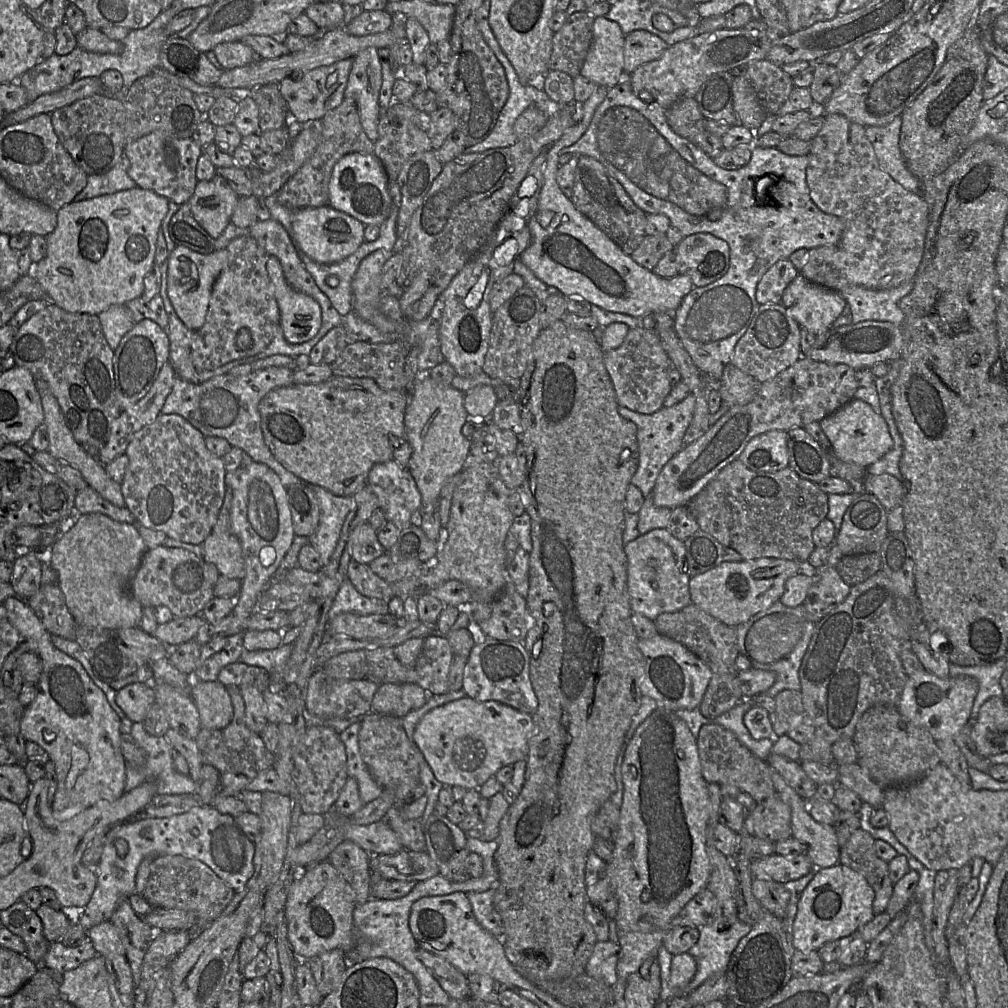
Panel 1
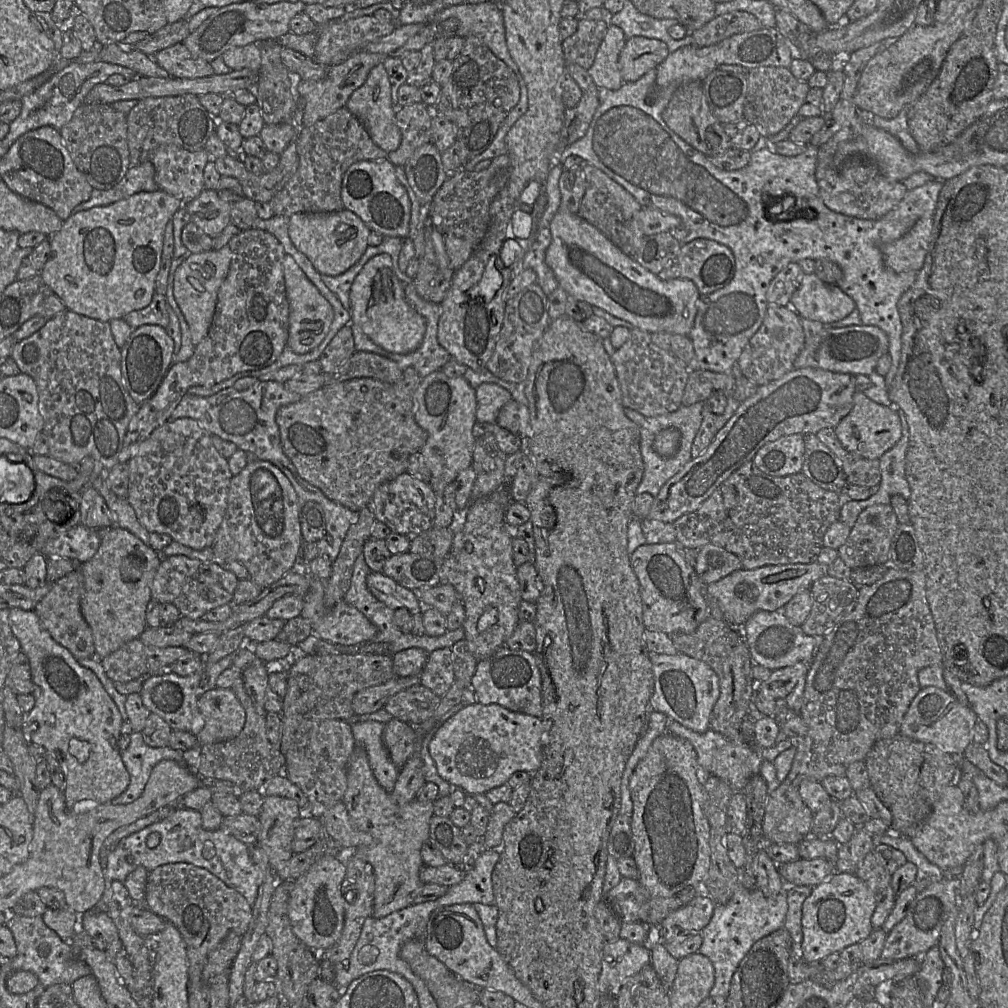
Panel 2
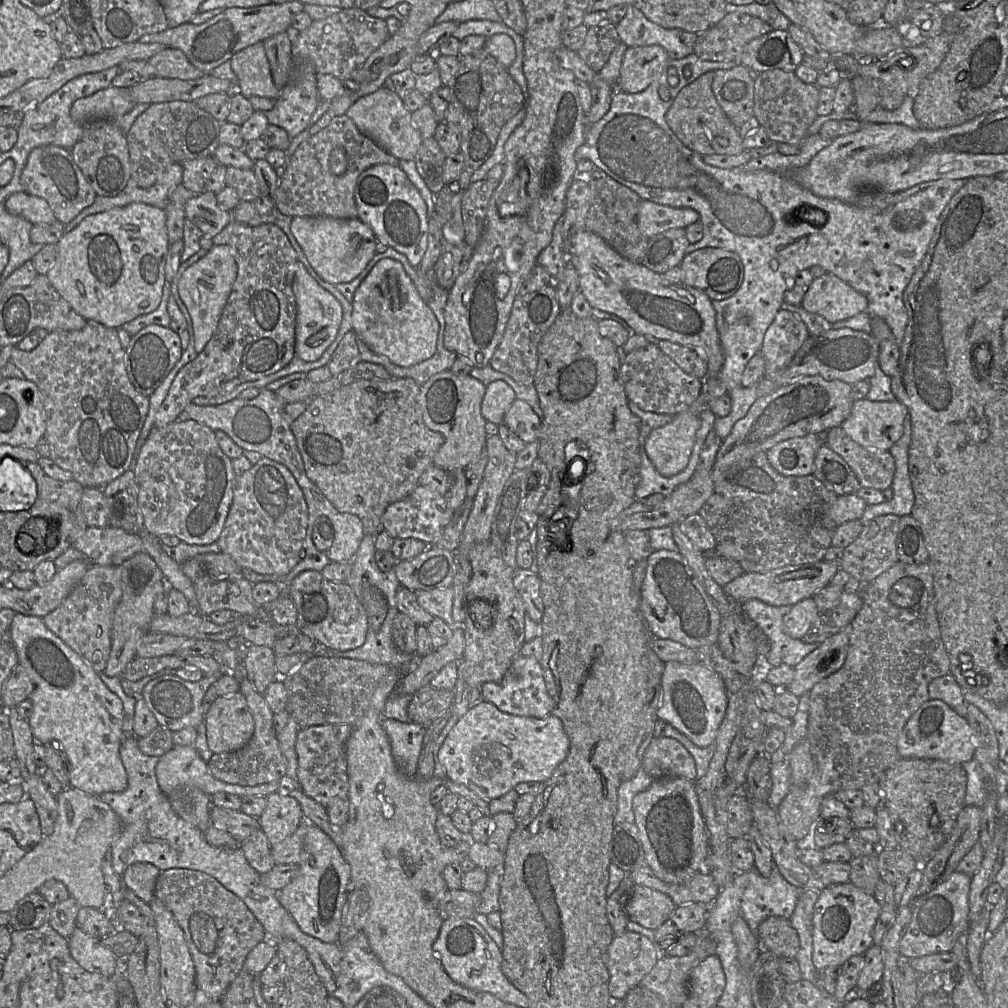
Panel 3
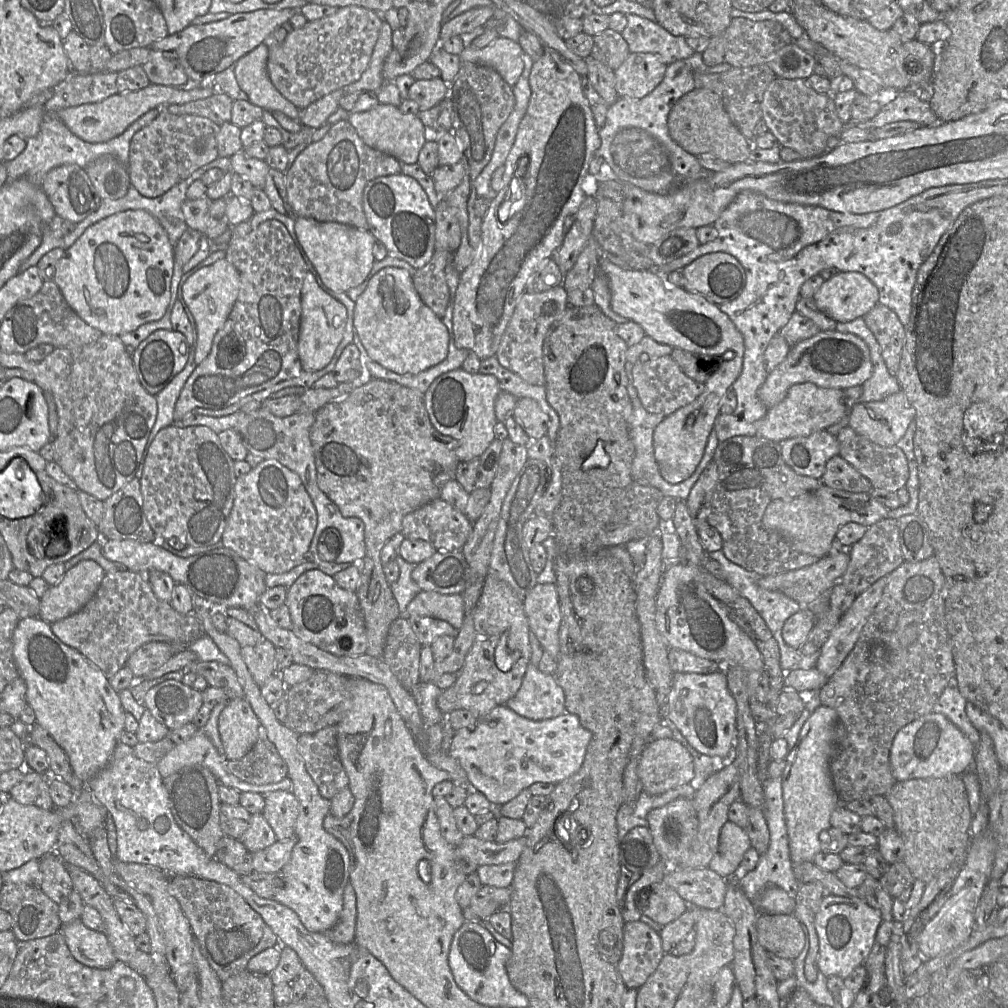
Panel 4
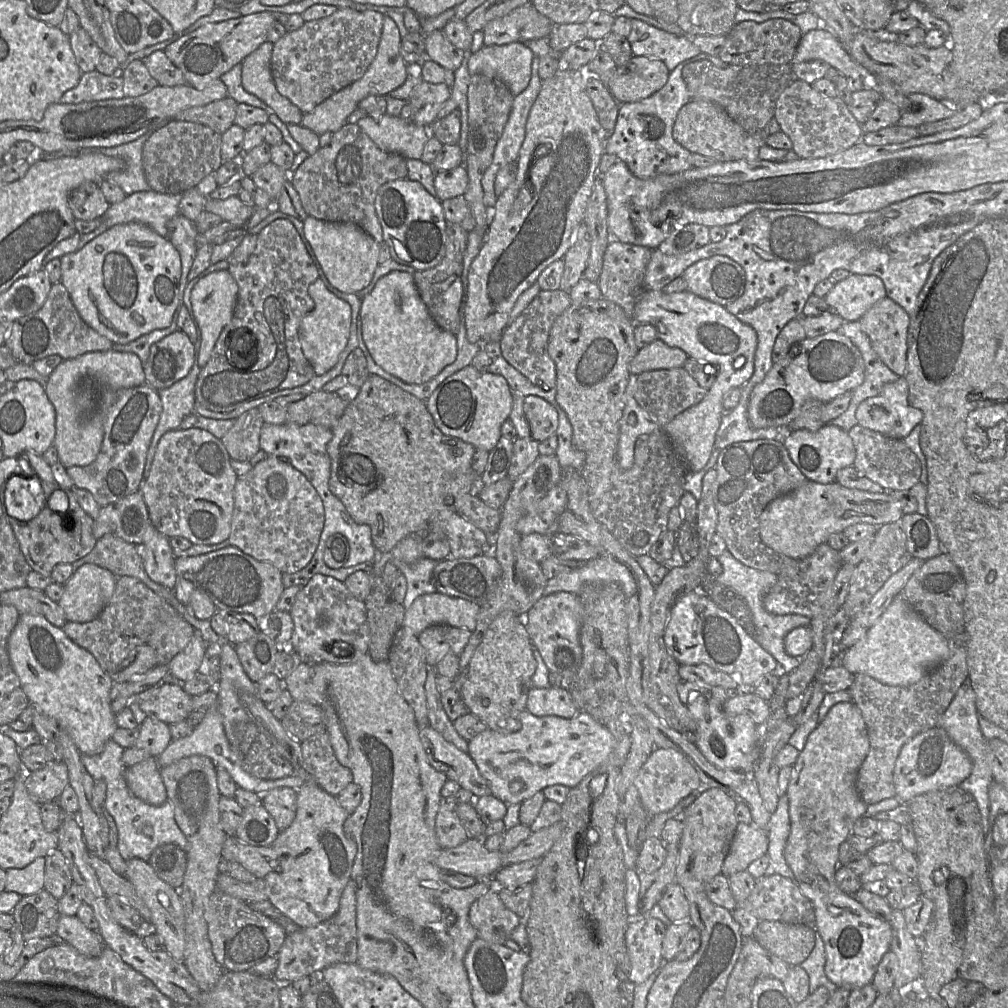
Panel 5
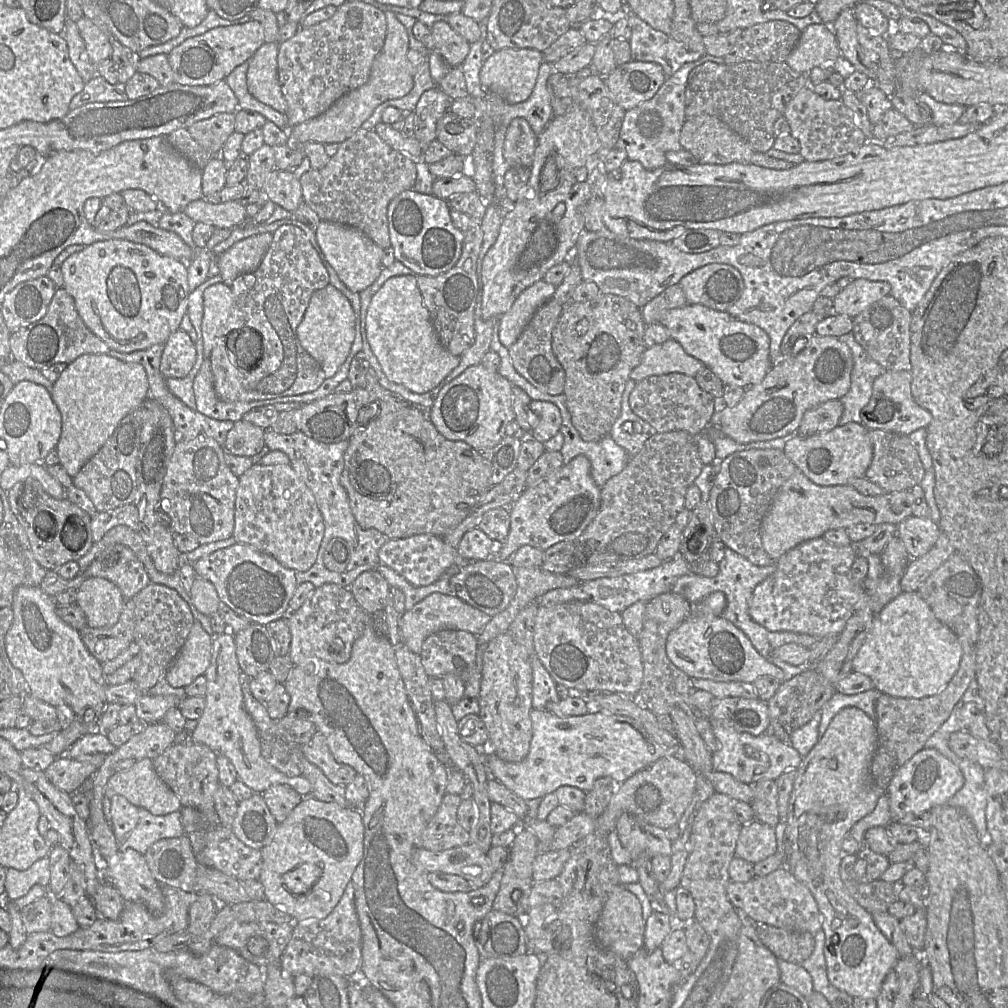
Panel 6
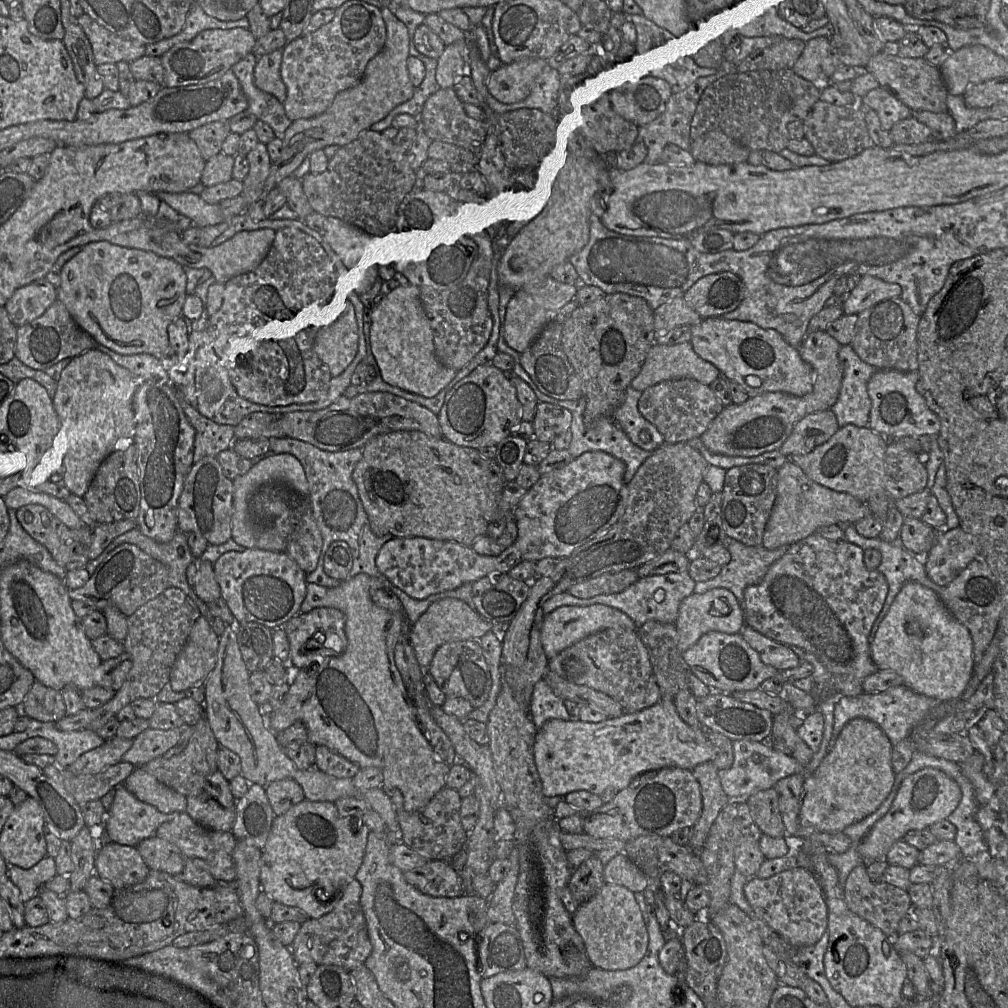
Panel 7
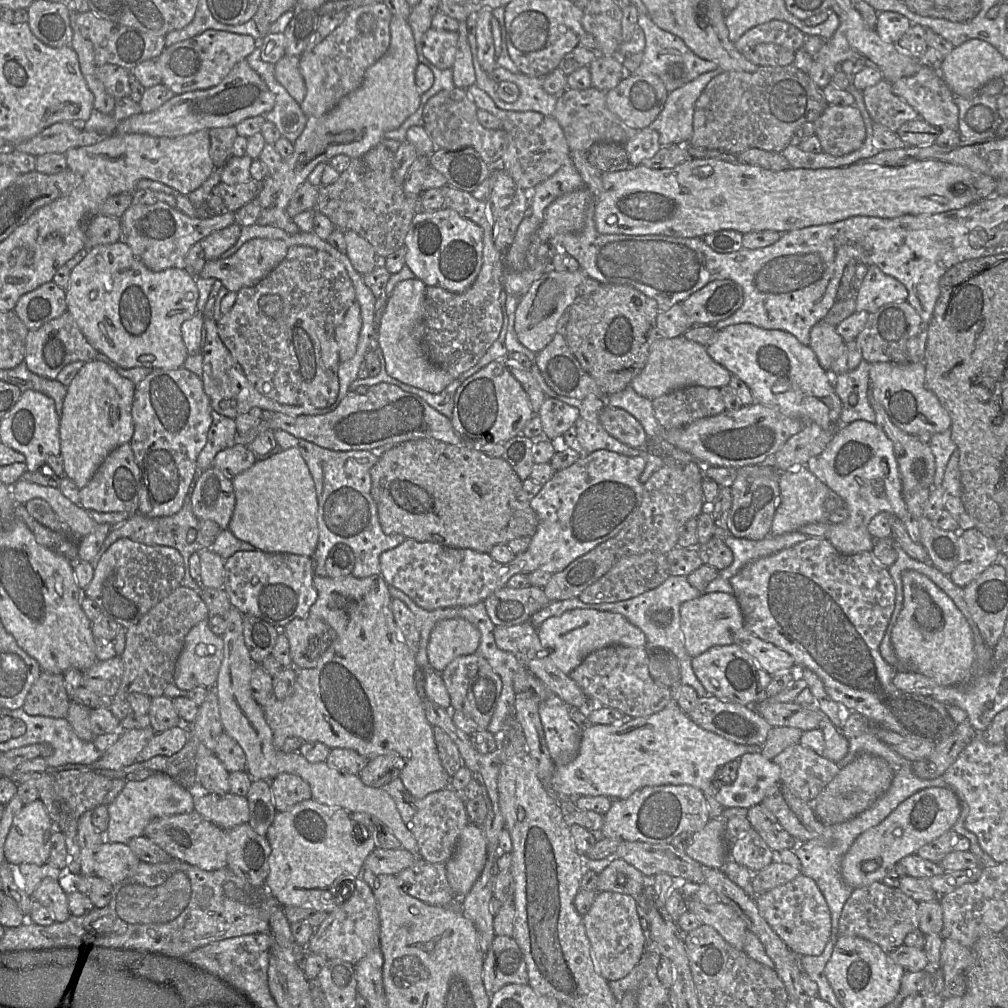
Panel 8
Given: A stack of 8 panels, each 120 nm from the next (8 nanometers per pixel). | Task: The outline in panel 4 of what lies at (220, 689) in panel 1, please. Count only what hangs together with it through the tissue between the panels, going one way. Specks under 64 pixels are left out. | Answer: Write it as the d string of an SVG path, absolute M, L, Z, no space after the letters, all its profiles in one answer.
M245 698L227 702L218 720L218 731L224 748L224 758L238 760L253 747L260 722Z

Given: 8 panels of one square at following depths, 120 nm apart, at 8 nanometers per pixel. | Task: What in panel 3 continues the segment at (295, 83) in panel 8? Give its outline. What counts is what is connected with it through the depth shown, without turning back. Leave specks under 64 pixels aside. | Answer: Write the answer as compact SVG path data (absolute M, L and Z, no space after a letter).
M257 42L231 59L231 68L238 78L239 91L247 99L260 96L277 100L280 89L275 85L263 42Z

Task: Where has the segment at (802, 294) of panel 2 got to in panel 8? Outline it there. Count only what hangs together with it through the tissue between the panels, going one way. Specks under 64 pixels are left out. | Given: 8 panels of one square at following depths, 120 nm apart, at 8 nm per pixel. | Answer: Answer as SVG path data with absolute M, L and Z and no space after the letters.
M870 265L854 296L856 312L874 312L885 304L906 301L908 291L899 280L885 274L878 266Z

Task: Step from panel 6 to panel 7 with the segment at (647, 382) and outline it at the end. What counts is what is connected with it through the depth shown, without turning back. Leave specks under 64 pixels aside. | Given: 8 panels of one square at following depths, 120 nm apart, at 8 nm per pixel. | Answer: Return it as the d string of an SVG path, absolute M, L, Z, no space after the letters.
M691 378L667 380L642 391L638 410L664 438L664 443L687 442L700 437L724 405L708 385Z

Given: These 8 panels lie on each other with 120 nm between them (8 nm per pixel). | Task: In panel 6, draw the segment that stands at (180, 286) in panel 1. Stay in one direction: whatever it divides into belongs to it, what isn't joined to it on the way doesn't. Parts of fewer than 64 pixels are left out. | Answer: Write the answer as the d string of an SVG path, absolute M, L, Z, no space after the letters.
M216 283L203 293L202 334L204 359L210 358L217 338L225 326L233 307L234 297L231 287L225 283Z

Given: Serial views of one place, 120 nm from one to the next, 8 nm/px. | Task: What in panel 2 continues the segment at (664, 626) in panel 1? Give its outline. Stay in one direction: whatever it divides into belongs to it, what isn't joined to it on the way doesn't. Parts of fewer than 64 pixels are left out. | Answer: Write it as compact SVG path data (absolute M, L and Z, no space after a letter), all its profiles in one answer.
M709 617L692 633L668 634L679 652L705 662L717 674L720 695L711 713L710 726L728 740L743 739L741 726L754 704L755 681L751 673L754 662L742 630L737 627L740 626L732 626L725 620Z

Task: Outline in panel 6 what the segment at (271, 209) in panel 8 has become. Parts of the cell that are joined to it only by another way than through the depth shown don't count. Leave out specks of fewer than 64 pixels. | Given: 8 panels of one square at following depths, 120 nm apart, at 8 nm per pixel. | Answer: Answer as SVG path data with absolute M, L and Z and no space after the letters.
M385 11L387 33L380 53L372 63L371 72L366 83L344 94L321 115L292 127L287 145L293 151L292 167L296 168L306 156L305 142L322 144L342 143L351 137L382 103L407 95L413 88L414 79L407 59L409 38L407 29L396 18L395 13Z

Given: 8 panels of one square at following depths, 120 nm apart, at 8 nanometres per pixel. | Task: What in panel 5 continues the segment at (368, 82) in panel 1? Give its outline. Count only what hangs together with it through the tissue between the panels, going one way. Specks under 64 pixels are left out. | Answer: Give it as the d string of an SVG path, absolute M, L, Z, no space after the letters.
M388 114L378 118L364 117L358 120L357 125L371 138L371 140L383 151L396 153L405 159L421 160L424 146L430 138L429 128L419 126L414 122L407 122L400 116L393 117Z

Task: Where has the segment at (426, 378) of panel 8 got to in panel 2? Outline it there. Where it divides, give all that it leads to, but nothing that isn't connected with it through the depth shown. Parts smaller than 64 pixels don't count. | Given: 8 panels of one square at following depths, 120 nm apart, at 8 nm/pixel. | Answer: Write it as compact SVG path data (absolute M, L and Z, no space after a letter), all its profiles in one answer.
M390 255L373 256L356 276L350 289L351 323L356 324L375 344L388 352L408 354L417 350L426 332L426 320L406 300L403 283L397 277Z

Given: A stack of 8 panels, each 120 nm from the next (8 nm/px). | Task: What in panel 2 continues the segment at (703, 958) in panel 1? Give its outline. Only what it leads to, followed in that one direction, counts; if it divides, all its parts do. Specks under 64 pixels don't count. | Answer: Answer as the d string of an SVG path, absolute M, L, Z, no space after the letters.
M739 882L737 889L727 904L715 905L714 913L709 924L701 931L703 942L698 951L698 953L708 957L715 968L715 984L710 992L711 996L722 996L725 998L728 996L733 975L740 962L758 940L784 928L787 911L787 885L785 885L785 882L781 893L776 898L766 897L758 888L749 890Z

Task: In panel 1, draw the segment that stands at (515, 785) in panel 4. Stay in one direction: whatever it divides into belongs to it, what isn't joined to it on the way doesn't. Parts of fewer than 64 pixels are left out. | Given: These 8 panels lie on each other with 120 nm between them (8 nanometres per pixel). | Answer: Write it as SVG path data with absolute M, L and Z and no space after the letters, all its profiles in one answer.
M468 696L448 702L427 712L417 724L413 741L423 753L435 777L444 786L460 786L466 790L480 787L504 766L527 760L528 739L534 731L532 715L495 700L476 701Z

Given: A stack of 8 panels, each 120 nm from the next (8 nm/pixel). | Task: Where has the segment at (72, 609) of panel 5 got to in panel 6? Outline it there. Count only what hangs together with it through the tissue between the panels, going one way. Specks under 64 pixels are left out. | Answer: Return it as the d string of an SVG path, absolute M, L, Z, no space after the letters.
M92 577L77 589L75 603L82 609L91 628L108 628L115 625L124 607L119 588L111 581Z

